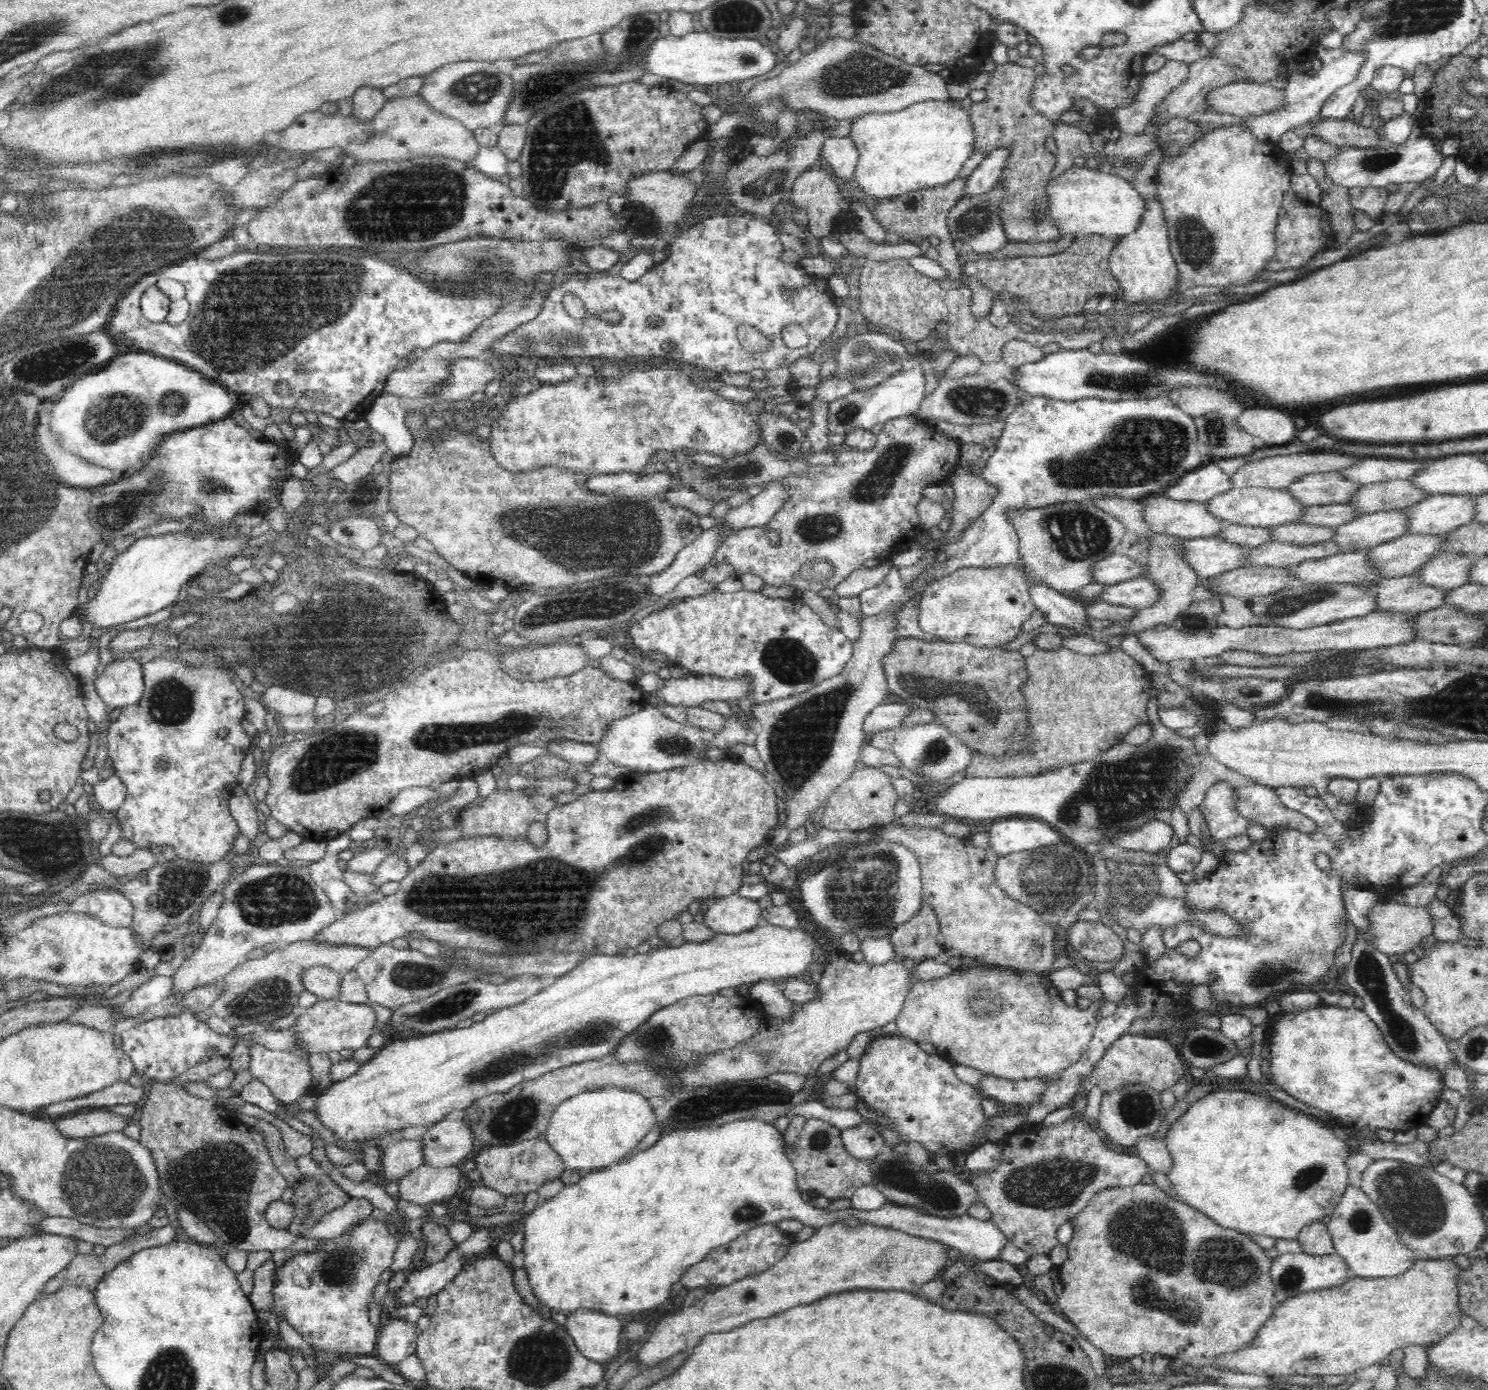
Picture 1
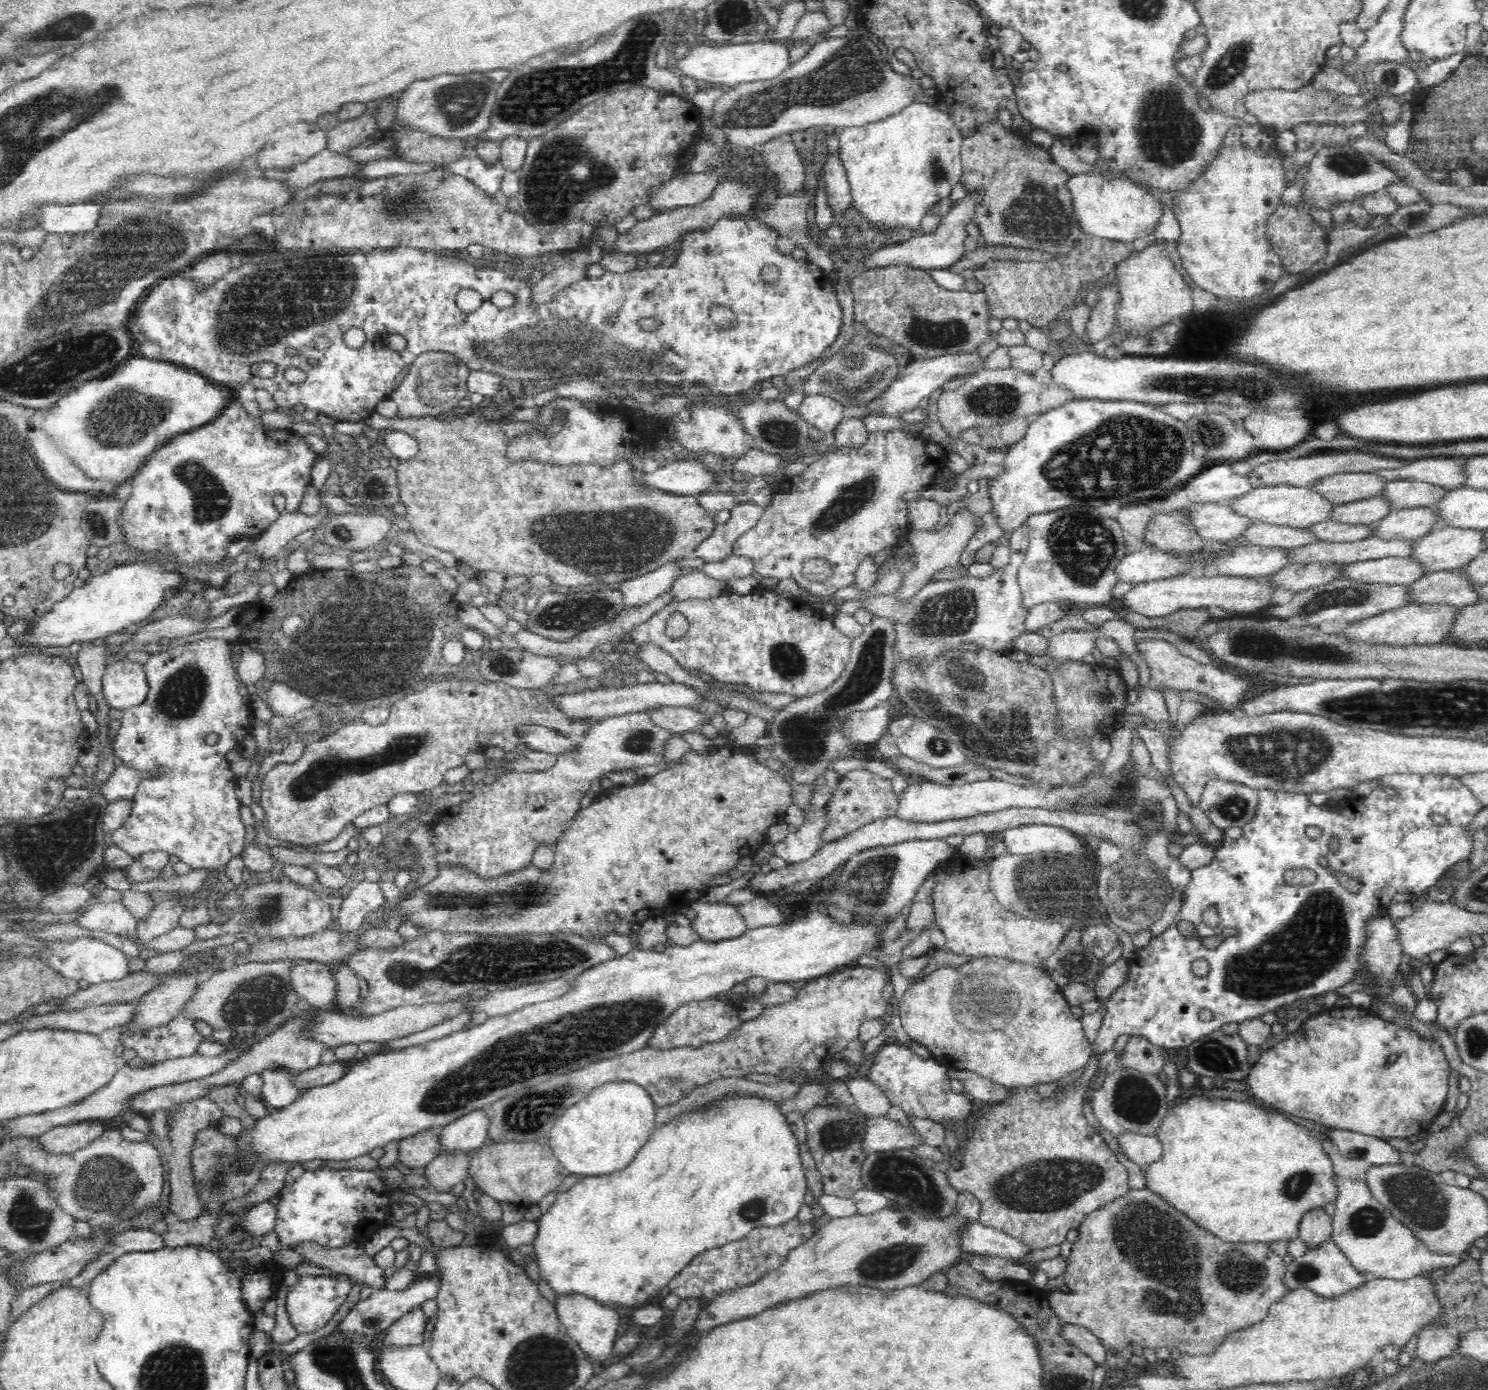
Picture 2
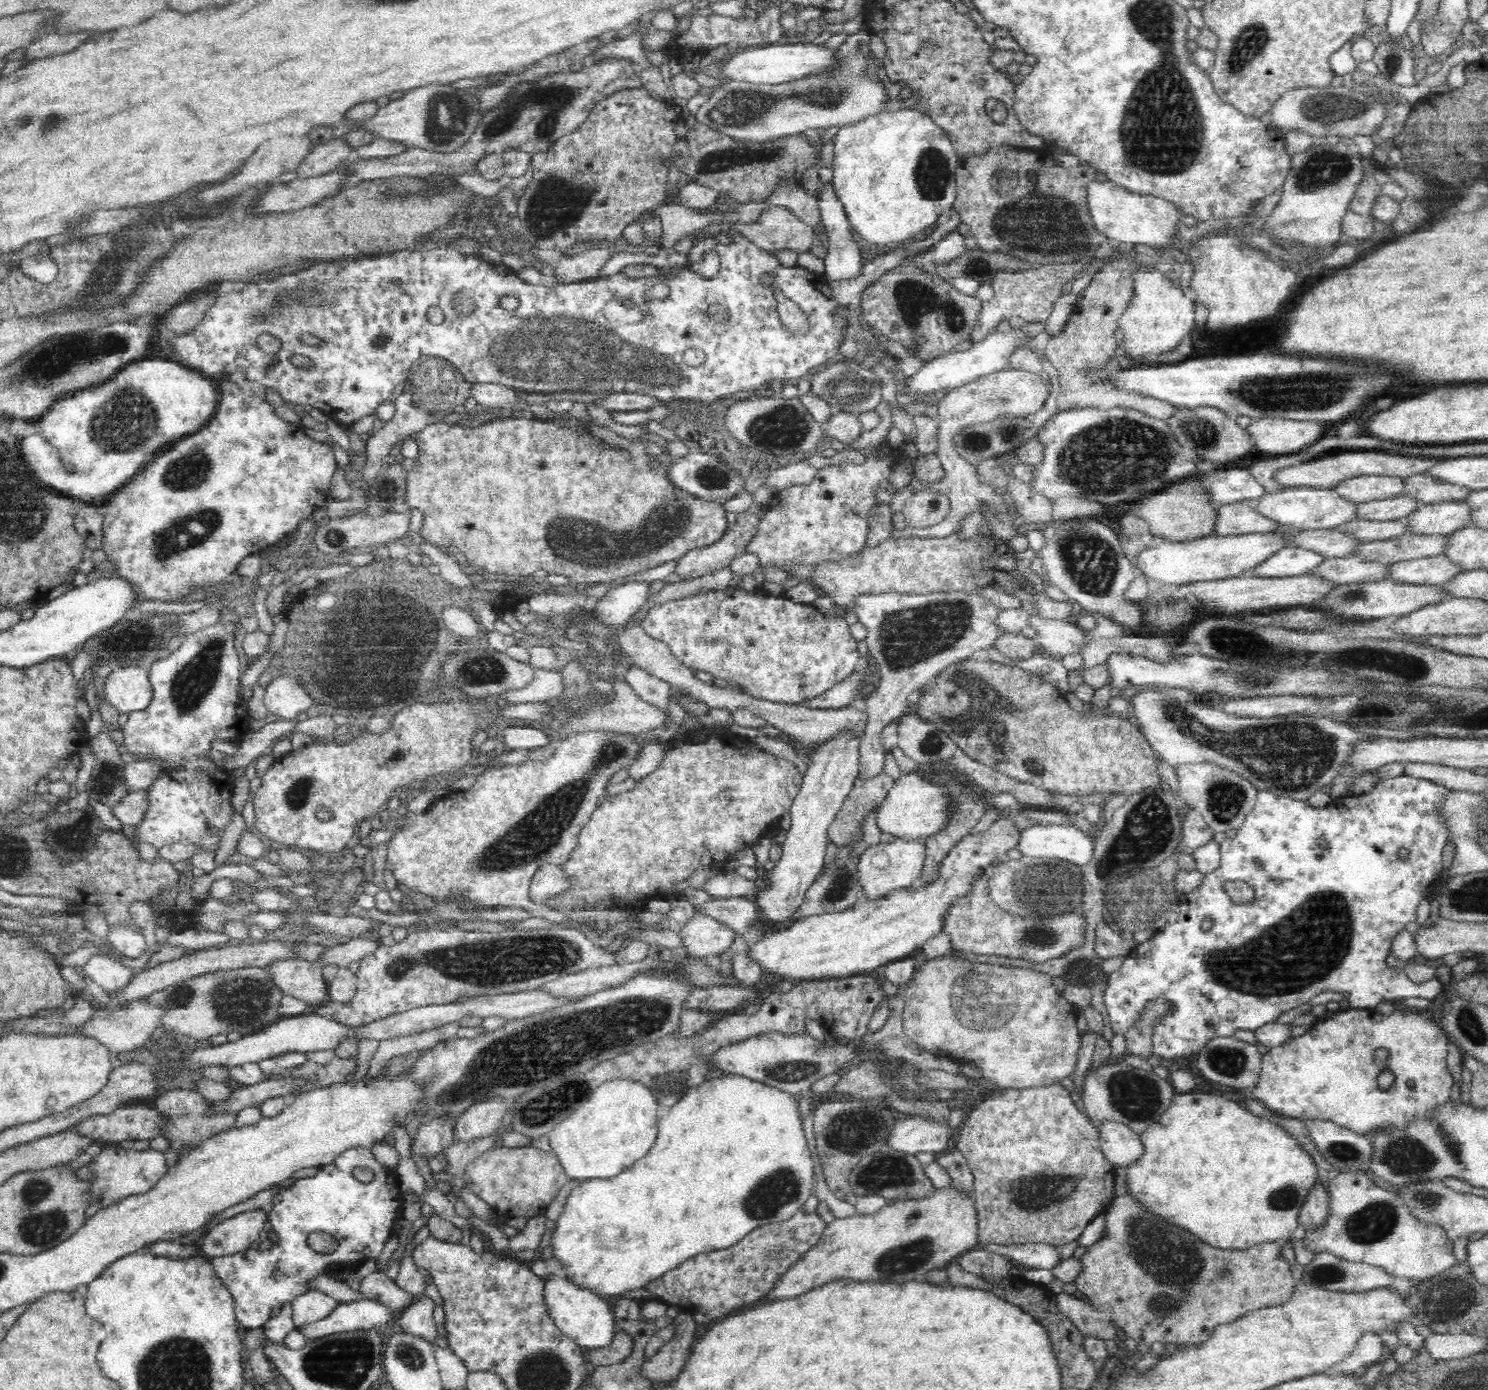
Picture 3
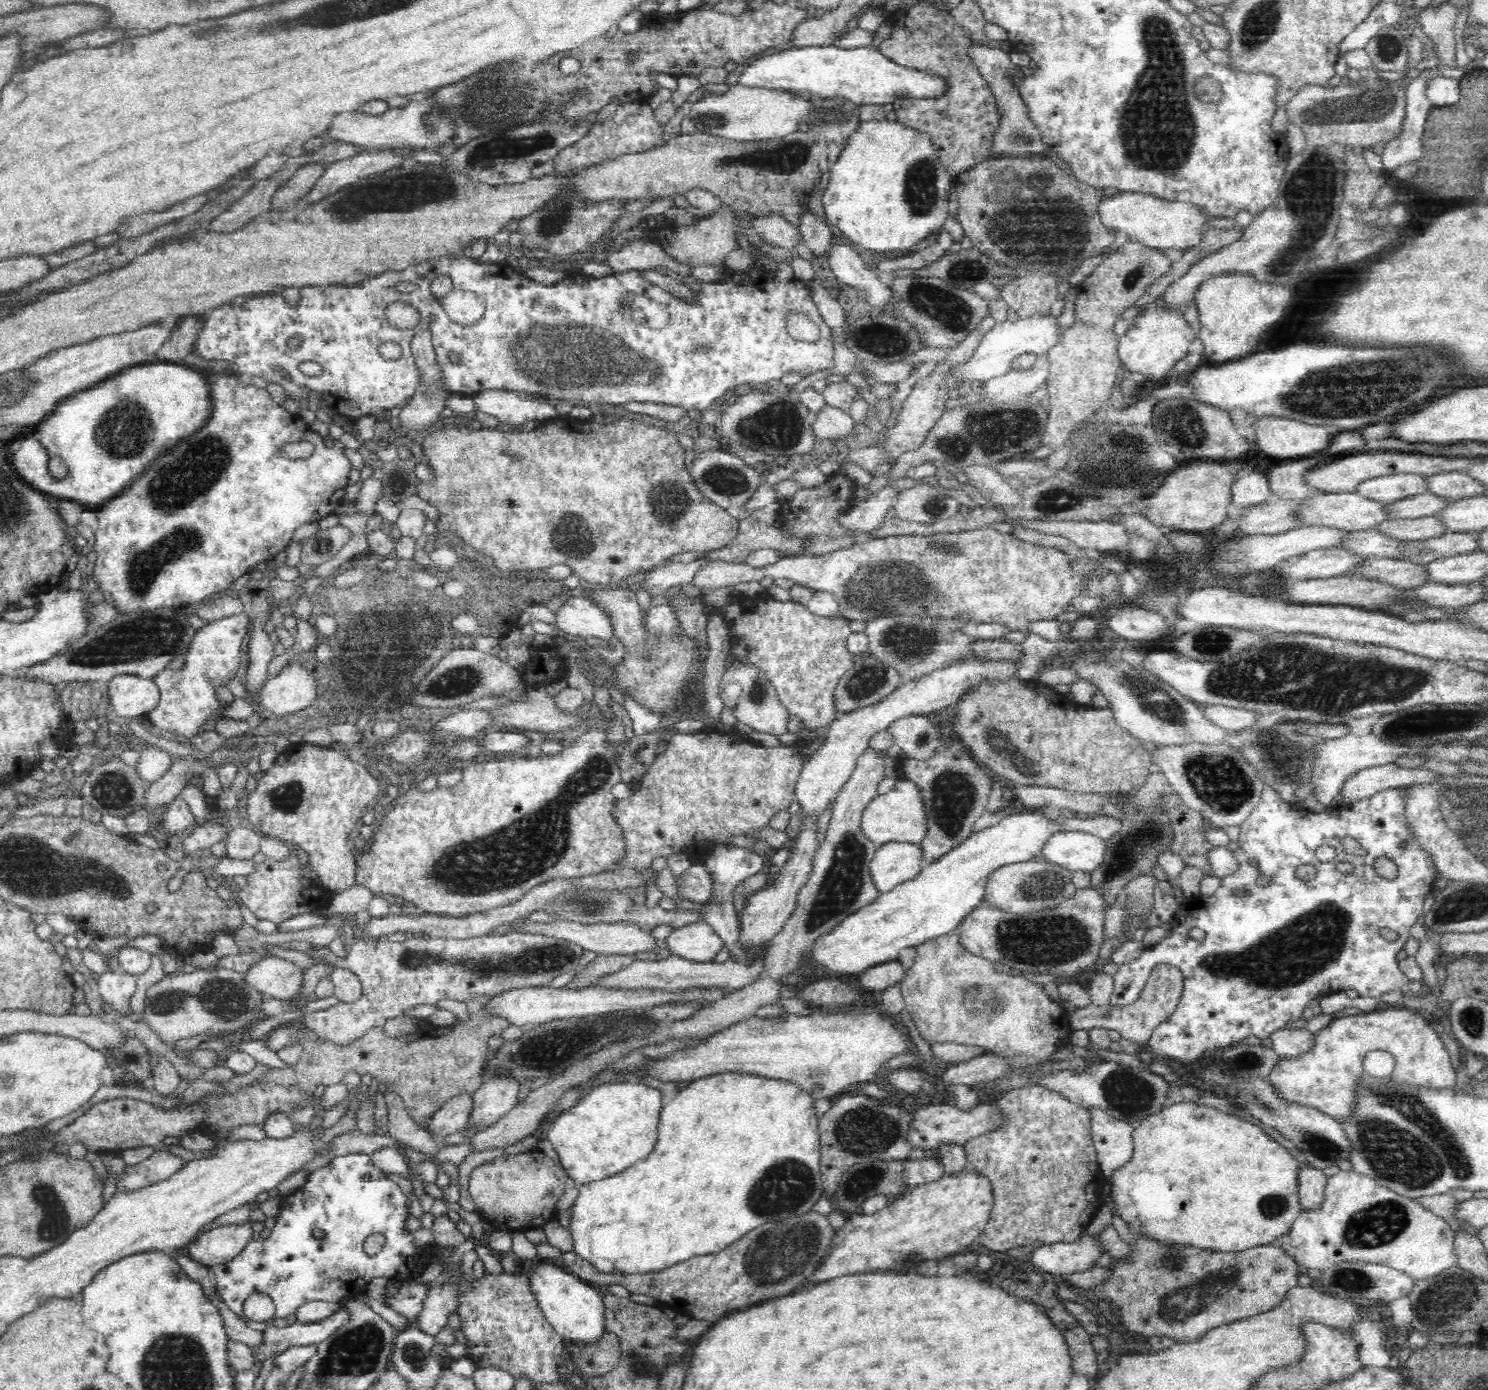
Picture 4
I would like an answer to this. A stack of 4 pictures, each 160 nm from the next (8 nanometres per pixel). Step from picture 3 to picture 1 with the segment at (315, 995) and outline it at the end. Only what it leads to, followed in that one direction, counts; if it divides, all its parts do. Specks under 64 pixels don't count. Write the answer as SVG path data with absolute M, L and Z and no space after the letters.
M324 965L308 968L302 974L304 988L319 999L334 999L340 992L342 974Z

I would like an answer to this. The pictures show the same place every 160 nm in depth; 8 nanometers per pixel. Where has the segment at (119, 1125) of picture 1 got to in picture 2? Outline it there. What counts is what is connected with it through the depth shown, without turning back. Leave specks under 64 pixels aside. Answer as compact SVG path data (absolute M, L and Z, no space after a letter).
M98 1118L93 1121L60 1125L36 1136L36 1143L40 1143L40 1147L44 1147L48 1154L68 1155L87 1147L109 1128L105 1120Z

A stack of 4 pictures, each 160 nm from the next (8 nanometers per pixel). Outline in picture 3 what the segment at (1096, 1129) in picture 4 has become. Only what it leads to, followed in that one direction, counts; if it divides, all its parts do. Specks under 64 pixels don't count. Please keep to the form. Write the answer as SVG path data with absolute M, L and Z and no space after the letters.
M1106 1120L1101 1122L1098 1130L1102 1153L1114 1170L1121 1166L1128 1167L1144 1154L1140 1135L1127 1126Z

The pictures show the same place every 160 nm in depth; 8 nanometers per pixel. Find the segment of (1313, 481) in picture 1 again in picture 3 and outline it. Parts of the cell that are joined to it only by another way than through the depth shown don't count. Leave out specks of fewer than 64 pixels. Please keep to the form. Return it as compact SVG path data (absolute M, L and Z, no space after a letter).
M1362 475L1346 479L1332 489L1340 496L1359 504L1402 495L1403 478L1401 476Z

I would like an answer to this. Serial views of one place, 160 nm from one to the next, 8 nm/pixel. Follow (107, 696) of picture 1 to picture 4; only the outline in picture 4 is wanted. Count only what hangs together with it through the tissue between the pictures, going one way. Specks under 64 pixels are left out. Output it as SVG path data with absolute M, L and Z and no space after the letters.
M122 675L112 678L107 684L111 709L123 717L146 717L161 699L160 687L152 679Z

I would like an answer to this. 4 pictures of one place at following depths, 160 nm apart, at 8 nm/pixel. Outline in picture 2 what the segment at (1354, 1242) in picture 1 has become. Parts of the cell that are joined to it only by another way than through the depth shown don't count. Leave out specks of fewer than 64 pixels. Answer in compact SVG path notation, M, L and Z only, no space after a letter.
M1336 1176L1336 1186L1331 1240L1358 1271L1364 1271L1375 1279L1409 1280L1440 1268L1450 1270L1461 1262L1456 1255L1434 1253L1424 1242L1419 1242L1404 1222L1392 1217L1392 1213L1372 1196L1365 1181Z

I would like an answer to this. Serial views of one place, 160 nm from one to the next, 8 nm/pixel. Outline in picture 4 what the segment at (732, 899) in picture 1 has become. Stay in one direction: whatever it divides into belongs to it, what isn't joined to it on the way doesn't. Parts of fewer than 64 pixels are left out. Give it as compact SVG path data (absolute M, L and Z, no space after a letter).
M699 920L673 929L663 944L674 956L705 963L713 961L722 948L723 940L710 925Z

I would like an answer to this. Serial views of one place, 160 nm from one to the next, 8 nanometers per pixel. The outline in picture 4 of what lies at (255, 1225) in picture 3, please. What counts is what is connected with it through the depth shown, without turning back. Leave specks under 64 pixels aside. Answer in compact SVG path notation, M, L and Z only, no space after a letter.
M214 1224L187 1246L188 1258L205 1267L226 1264L251 1241L251 1226L221 1226Z

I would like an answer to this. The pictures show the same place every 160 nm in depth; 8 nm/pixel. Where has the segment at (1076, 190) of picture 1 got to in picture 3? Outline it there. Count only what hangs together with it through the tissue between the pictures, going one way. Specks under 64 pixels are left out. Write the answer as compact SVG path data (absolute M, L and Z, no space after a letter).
M1110 179L1105 182L1095 180L1087 186L1087 203L1094 226L1105 233L1111 242L1130 242L1145 246L1154 246L1158 242L1158 249L1162 249L1162 246L1168 246L1172 242L1176 224L1180 222L1180 212L1176 210L1178 206L1174 206L1173 202L1157 196L1136 194Z

